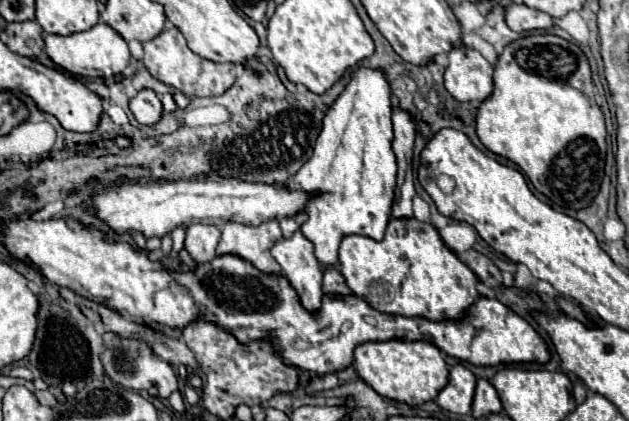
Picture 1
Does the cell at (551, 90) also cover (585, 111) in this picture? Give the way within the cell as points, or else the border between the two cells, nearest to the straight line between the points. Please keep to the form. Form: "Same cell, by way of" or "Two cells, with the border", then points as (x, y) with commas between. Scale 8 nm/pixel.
Same cell, by way of (569, 98)

